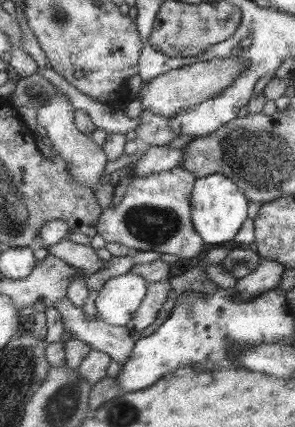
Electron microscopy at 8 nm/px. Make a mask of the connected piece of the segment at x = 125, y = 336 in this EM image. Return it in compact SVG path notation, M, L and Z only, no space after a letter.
M66 297L62 298L62 301L56 303L53 309L58 312L60 320L62 320L63 330L66 330L72 338L90 345L92 350L105 353L110 357L110 360L120 365L128 359L128 355L131 355L133 343L135 342L135 336L129 333L125 327L107 325L99 319L90 319L82 312L81 307L72 305Z

